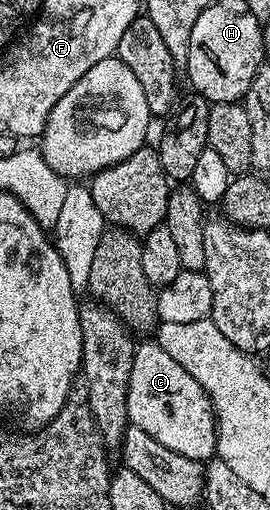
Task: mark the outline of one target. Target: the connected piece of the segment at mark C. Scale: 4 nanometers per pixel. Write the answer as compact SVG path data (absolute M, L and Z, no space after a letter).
M149 339L133 350L131 379L127 383L128 424L147 431L155 443L163 443L171 451L192 461L208 462L217 452L217 419L215 405L199 382L156 340Z

